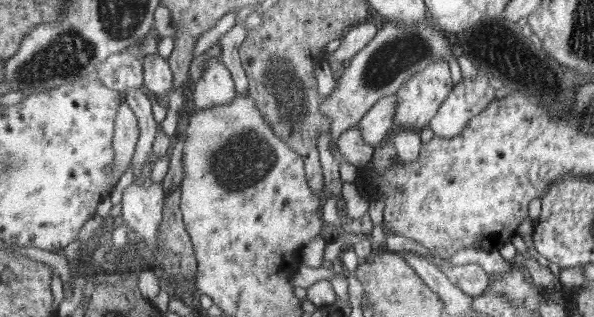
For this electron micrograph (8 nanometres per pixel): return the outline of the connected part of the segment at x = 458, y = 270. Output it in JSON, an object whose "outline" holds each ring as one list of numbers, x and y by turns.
{"outline":[[435,258,436,264,456,287,470,297,481,296,491,285,493,276,486,273,478,263,452,265,446,258]]}

